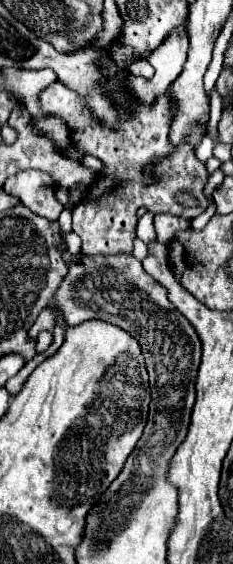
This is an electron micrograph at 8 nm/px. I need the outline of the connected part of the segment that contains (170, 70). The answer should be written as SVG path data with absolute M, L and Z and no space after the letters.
M184 21L174 31L170 31L162 45L146 58L156 69L154 79L146 81L142 77L130 77L130 91L134 91L138 99L156 99L156 95L166 93L186 63L188 47L188 23Z

